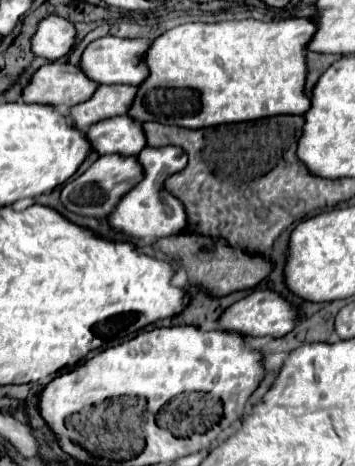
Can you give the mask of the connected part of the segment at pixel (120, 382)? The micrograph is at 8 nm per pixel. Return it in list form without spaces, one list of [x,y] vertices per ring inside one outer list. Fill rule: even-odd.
[[[171,326],[155,328],[151,332],[141,332],[135,338],[105,348],[97,356],[75,366],[71,372],[65,372],[53,378],[39,394],[39,414],[45,420],[51,434],[69,438],[65,420],[79,412],[85,406],[91,406],[99,400],[111,396],[133,394],[141,396],[147,402],[149,416],[155,416],[157,404],[163,404],[171,396],[181,392],[209,392],[221,398],[223,404],[245,406],[247,398],[255,392],[261,376],[261,354],[259,350],[245,348],[245,338],[233,332],[199,332],[195,326]]]

